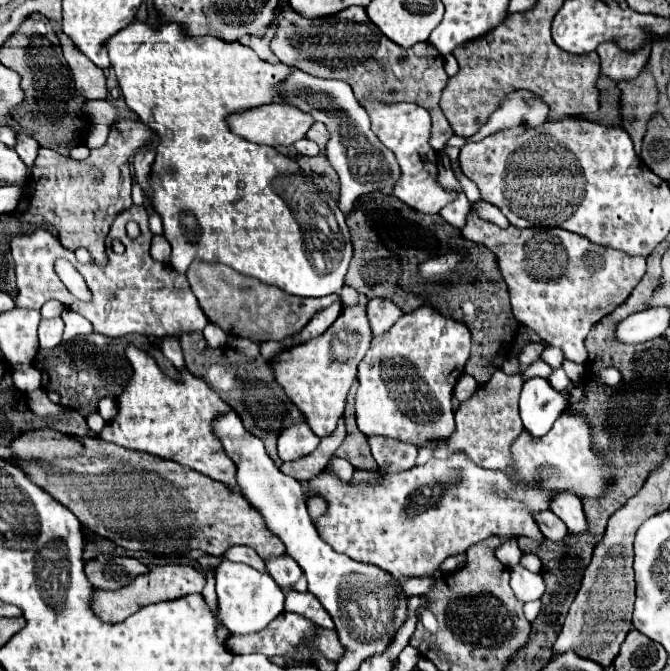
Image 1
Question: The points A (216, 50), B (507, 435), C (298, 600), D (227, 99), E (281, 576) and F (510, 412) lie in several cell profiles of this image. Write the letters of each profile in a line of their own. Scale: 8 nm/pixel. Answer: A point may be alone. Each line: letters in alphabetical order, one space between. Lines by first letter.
A D
B F
C
E

